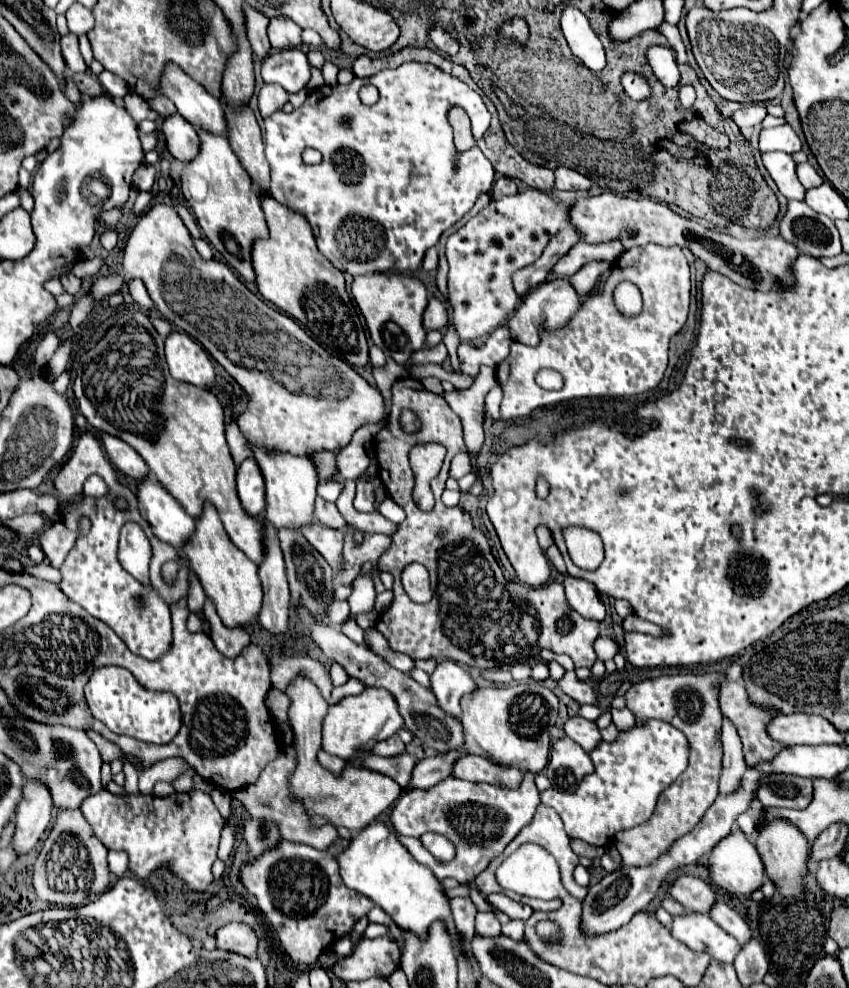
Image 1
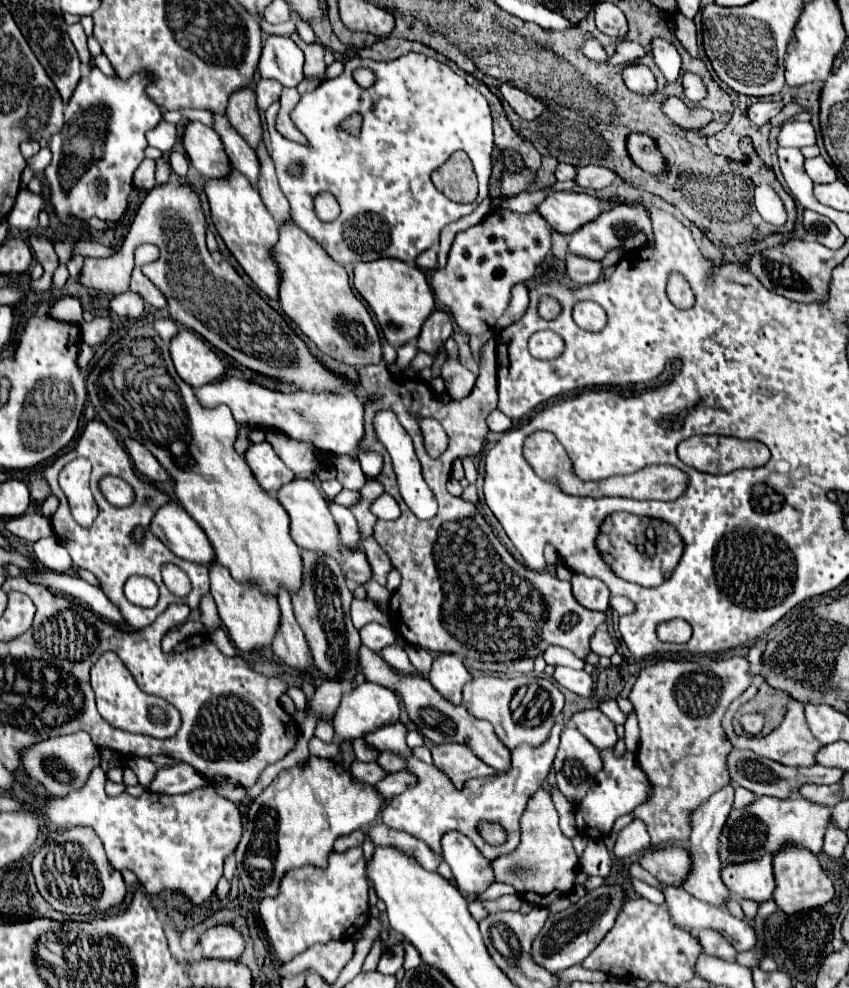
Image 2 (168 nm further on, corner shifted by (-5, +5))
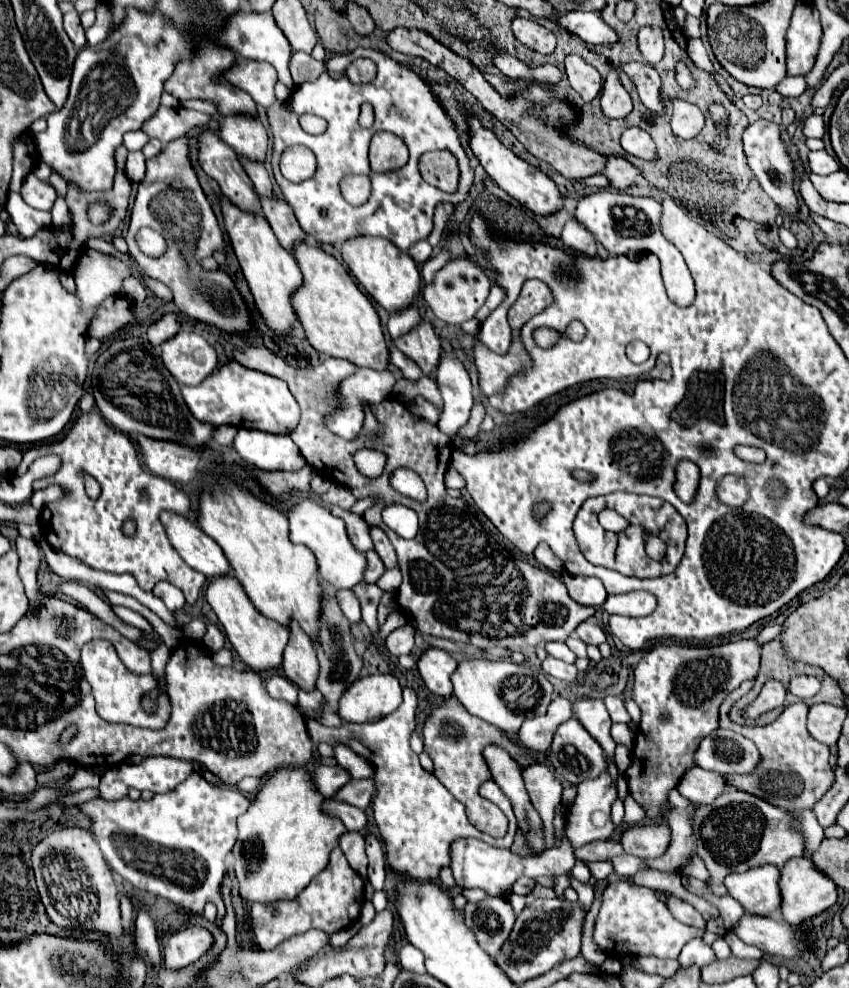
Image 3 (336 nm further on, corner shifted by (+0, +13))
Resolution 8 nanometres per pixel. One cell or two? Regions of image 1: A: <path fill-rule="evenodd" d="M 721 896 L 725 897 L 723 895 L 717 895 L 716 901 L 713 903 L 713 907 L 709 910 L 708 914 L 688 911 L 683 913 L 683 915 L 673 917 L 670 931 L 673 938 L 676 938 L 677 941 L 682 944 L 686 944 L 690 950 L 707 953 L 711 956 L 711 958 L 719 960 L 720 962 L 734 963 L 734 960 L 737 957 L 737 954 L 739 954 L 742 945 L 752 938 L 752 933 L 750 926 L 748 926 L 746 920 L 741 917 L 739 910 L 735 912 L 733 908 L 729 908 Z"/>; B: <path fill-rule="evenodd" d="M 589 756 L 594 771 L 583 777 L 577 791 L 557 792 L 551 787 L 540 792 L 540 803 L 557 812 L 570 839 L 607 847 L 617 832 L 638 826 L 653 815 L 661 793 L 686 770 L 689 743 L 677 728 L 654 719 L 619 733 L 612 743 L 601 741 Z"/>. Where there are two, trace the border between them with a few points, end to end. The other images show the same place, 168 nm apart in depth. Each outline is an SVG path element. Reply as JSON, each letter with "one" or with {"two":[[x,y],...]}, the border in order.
{"A":{"two":[[707,915],[724,930],[741,945]]},"B":"one"}

